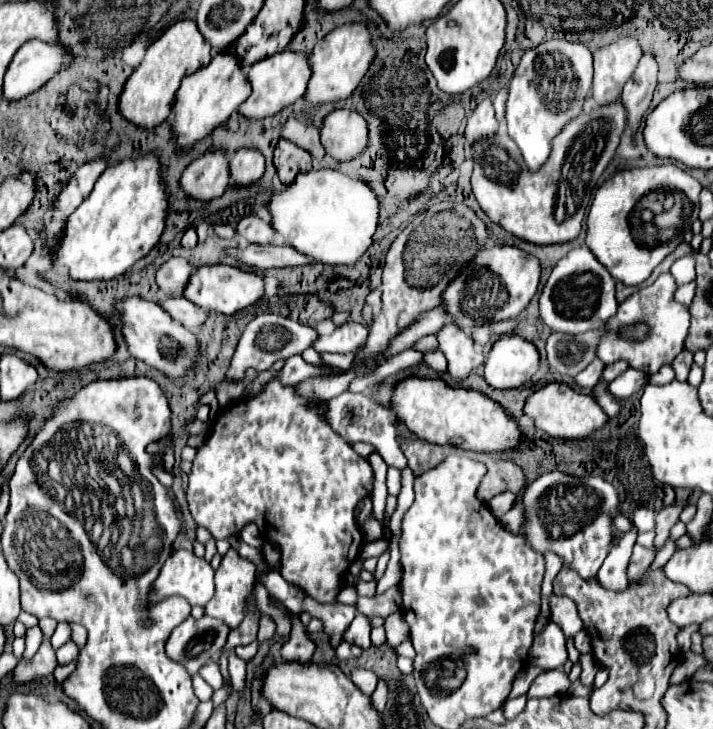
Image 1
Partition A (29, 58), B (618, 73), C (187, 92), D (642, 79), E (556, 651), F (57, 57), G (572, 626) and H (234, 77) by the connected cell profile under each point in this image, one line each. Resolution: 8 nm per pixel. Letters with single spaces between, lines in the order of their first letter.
A F
B
C H
D
E
G

